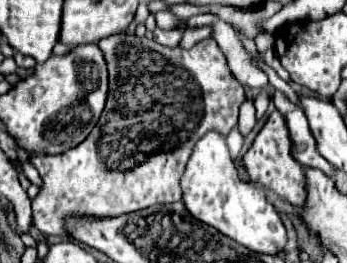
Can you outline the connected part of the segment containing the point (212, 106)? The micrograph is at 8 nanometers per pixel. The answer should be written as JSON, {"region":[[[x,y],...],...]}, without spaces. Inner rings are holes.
{"region":[[[120,32],[102,38],[98,46],[106,56],[110,72],[110,92],[98,126],[94,126],[94,130],[82,144],[70,148],[64,154],[50,156],[44,152],[28,152],[28,158],[44,180],[44,188],[32,200],[34,226],[50,236],[72,238],[64,228],[64,222],[72,216],[112,218],[154,204],[180,200],[180,178],[184,174],[184,166],[192,154],[194,144],[208,130],[228,136],[228,132],[238,124],[238,110],[240,104],[246,100],[244,88],[240,88],[240,84],[232,78],[224,54],[212,40],[202,40],[194,48],[182,50],[178,46],[160,46],[148,36],[138,38],[134,34]]]}

